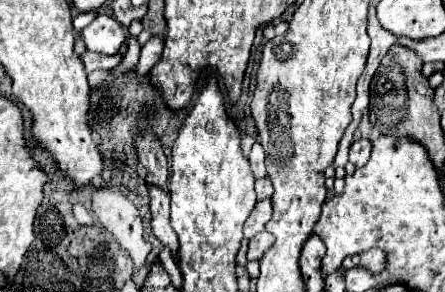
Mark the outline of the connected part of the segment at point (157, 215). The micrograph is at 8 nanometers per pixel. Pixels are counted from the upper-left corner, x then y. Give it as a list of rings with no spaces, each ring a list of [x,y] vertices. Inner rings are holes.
[[[148,183],[150,191],[150,211],[152,211],[152,231],[154,235],[172,251],[174,261],[176,261],[176,251],[178,251],[178,237],[174,229],[170,227],[170,193],[162,191],[160,187],[154,187]]]

